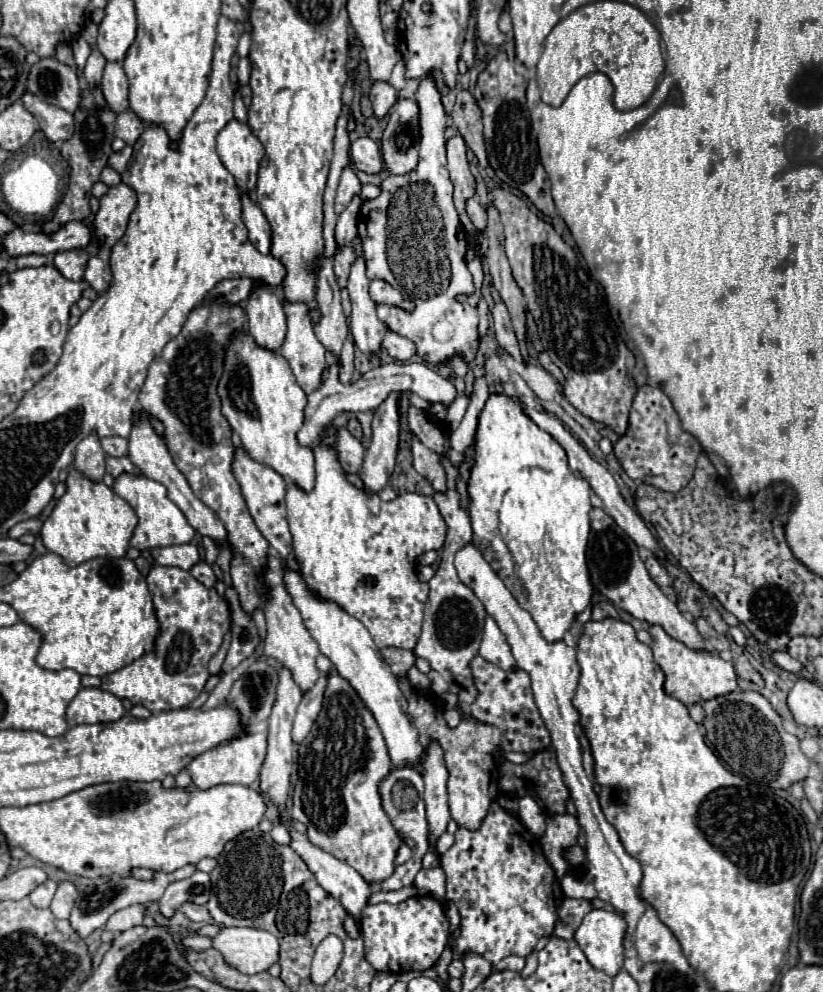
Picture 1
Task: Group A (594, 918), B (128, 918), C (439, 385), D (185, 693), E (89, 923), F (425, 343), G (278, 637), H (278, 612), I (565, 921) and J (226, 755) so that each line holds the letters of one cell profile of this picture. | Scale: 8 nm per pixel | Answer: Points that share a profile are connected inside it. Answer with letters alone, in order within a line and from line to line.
A
B
C
D
E
F
G H
I
J

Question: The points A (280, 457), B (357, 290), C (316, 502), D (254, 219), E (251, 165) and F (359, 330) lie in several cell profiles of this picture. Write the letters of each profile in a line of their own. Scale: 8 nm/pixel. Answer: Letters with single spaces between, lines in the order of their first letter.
A
B F
C
D
E

